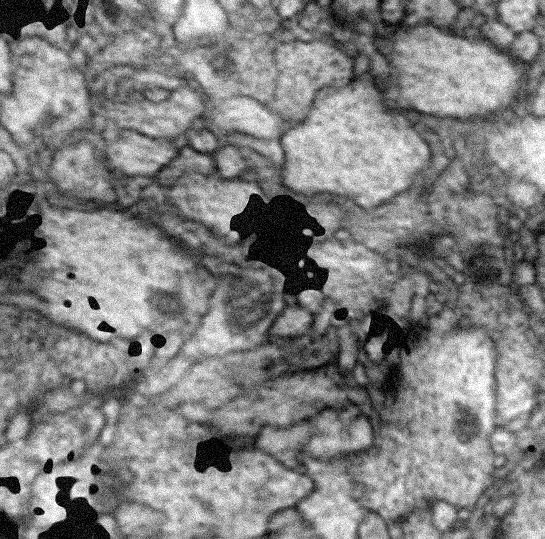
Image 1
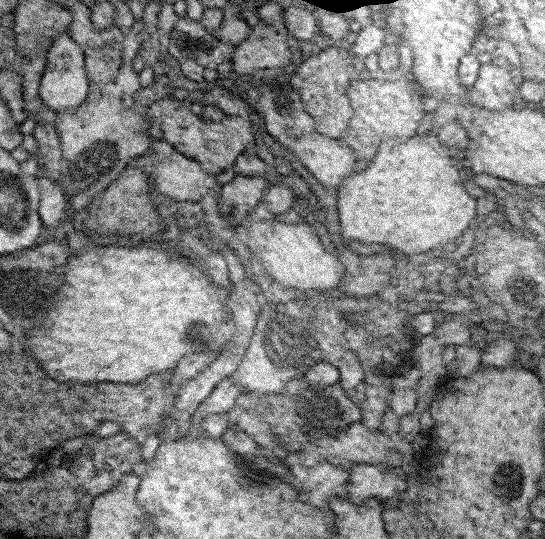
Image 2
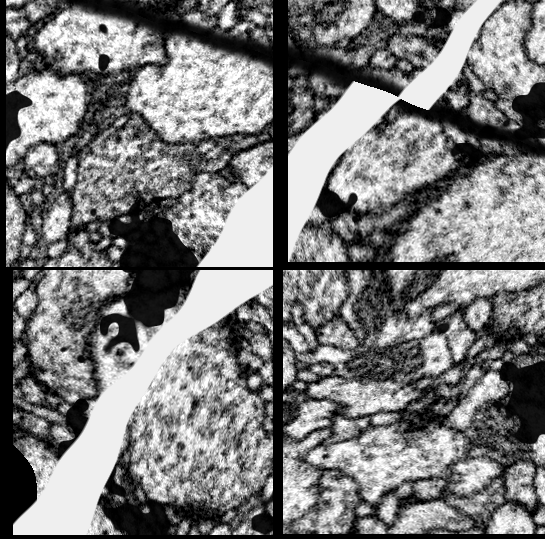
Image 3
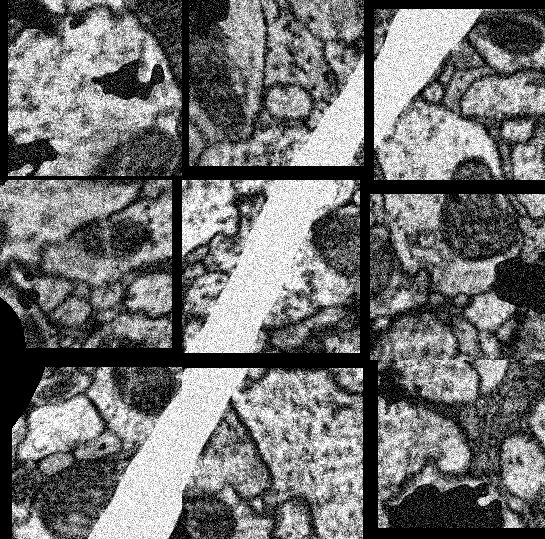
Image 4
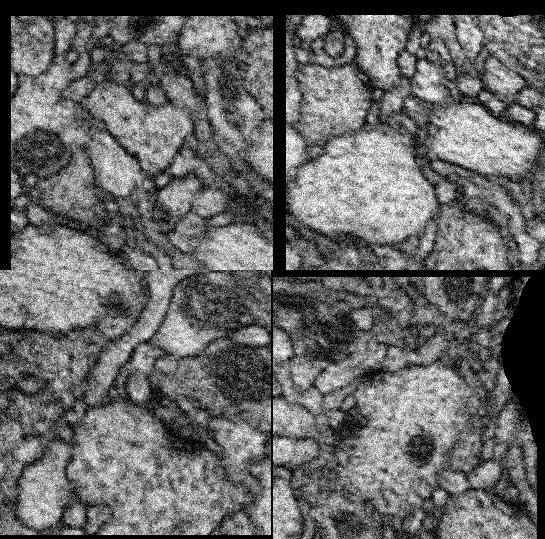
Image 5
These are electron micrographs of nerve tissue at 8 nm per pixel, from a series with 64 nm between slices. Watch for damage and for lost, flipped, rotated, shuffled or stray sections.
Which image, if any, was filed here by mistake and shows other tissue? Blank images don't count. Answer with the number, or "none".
4

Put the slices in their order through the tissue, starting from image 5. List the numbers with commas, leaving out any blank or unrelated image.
5, 2, 1, 3

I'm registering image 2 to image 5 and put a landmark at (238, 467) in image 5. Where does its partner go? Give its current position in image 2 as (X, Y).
(319, 503)

